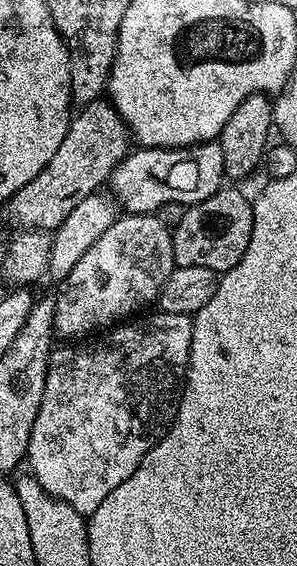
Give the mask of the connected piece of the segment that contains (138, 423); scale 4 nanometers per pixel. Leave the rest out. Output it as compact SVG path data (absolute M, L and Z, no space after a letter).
M157 310L155 314L149 319L142 320L141 323L125 322L123 325L113 326L105 334L109 335L101 343L92 343L89 347L80 347L84 345L65 346L68 348L64 351L64 371L58 372L57 375L55 372L49 378L44 390L44 400L40 406L38 417L34 421L34 429L28 442L26 463L27 466L32 466L31 478L36 479L38 485L42 485L42 489L46 489L46 493L50 493L56 499L61 499L63 503L70 505L78 514L85 517L91 517L98 509L98 505L102 505L102 501L106 501L108 494L114 489L118 489L118 485L122 485L122 481L126 481L126 477L130 477L134 473L134 469L146 457L148 450L168 434L168 428L176 419L176 409L180 405L184 380L188 374L193 316L162 310Z

